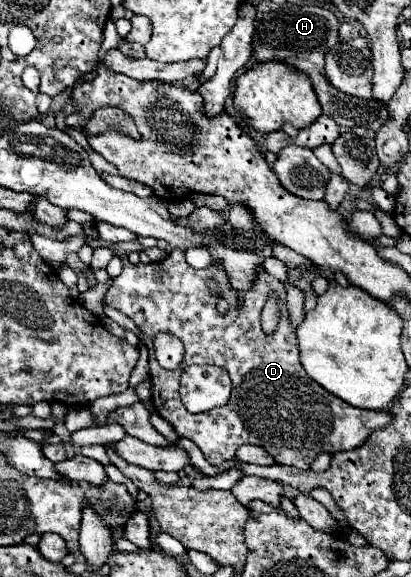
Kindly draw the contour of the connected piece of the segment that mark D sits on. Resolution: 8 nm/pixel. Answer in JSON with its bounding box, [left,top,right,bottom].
[105,250,393,470]

